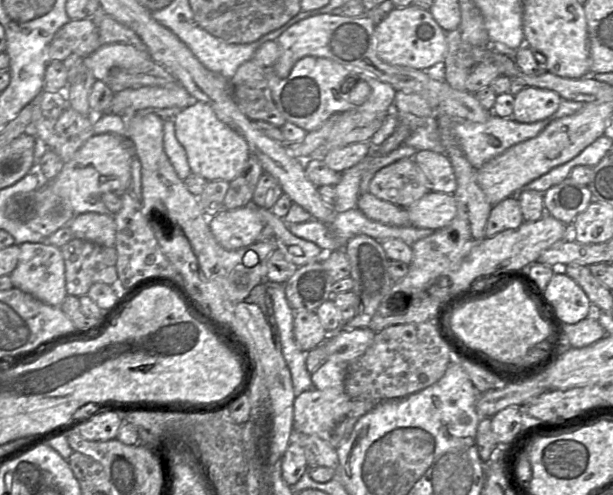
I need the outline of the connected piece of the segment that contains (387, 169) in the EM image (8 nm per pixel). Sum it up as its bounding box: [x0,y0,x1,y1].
[368,159,428,208]

